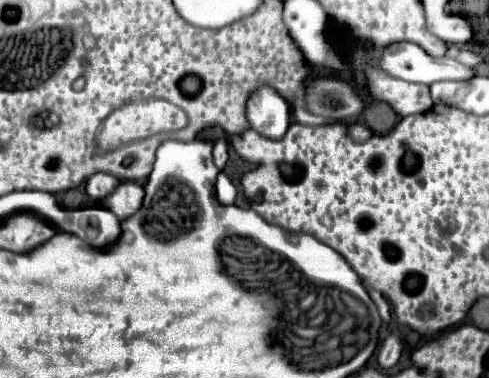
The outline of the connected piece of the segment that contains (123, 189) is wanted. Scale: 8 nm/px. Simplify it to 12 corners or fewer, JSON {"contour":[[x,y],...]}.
{"contour":[[124,181],[102,205],[124,221],[142,207],[144,189]]}

